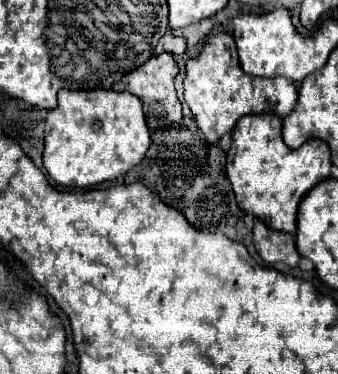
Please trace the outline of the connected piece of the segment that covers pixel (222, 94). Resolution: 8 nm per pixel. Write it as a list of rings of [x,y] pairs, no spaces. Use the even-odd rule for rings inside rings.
[[[219,32],[211,36],[201,54],[197,58],[189,58],[185,62],[185,102],[191,108],[191,114],[197,120],[199,130],[205,134],[209,142],[219,142],[221,136],[229,134],[235,126],[235,122],[245,114],[257,114],[257,112],[273,112],[281,118],[285,118],[295,102],[297,102],[297,88],[289,78],[247,78],[243,72],[235,40],[227,32]],[[269,94],[269,96],[267,96]]]

